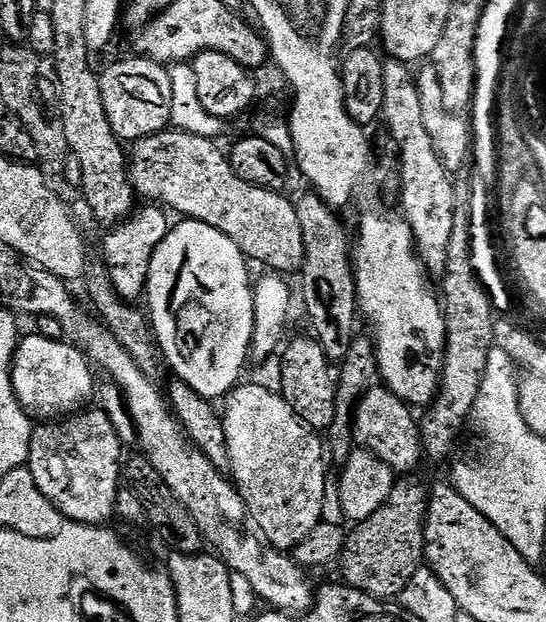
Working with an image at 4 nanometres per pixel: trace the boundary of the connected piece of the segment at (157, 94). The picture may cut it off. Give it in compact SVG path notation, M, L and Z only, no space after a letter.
M133 57L114 63L101 72L104 110L115 134L122 141L137 141L157 135L171 126L172 81L163 64L145 57Z

